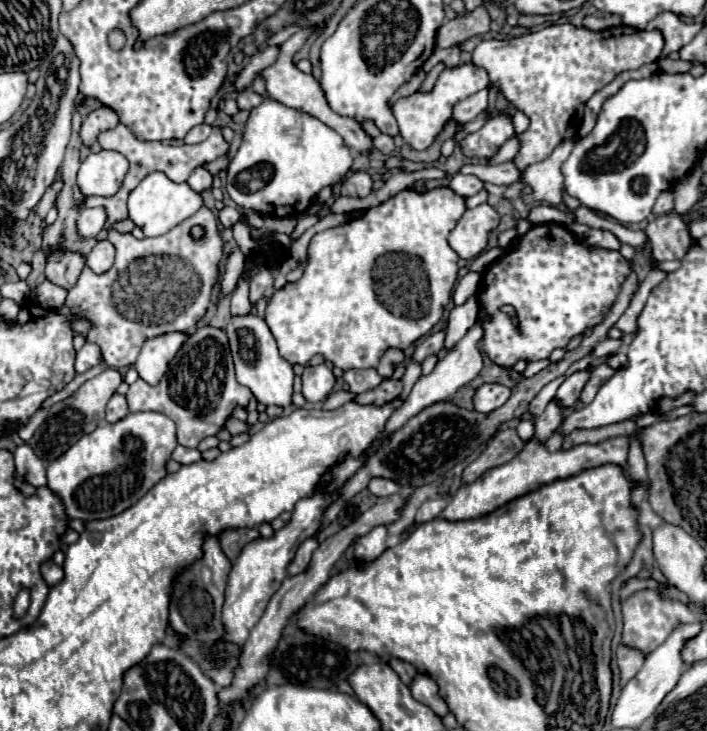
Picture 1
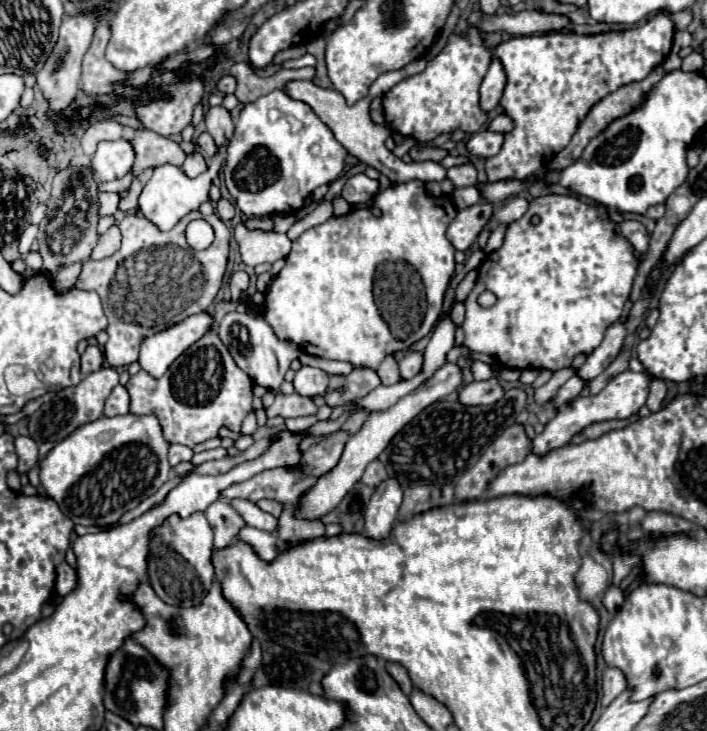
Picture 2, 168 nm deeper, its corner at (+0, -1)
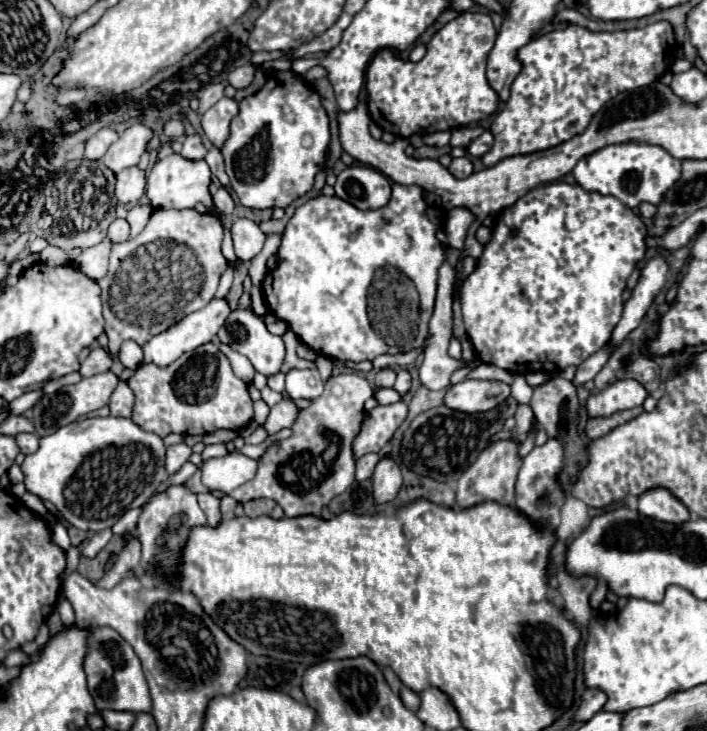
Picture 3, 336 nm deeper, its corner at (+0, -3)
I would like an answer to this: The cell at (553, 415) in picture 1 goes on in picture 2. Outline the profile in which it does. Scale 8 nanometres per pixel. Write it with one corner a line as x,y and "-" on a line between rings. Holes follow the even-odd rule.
575,373
561,389
559,389
559,393
557,393
557,397
553,399
553,407
561,407
561,405
567,405
571,399
575,399
579,393
581,393
581,389
585,387
585,381

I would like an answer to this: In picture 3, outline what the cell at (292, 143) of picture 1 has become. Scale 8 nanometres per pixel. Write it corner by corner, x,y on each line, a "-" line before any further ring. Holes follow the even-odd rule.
293,71
269,73
269,81
255,95
245,97
239,103
239,115
231,121
231,135
223,145
225,169
231,179
231,189
239,197
241,205
247,209
263,211
273,207
289,207
297,197
303,197
311,191
313,179
319,171
325,169
329,159
329,117
321,105
319,95
309,89
309,85
295,75

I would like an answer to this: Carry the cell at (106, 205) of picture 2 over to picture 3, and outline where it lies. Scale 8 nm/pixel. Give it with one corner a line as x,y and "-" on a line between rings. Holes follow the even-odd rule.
139,167
123,169
117,175
115,197
121,205
135,205
145,193
145,173

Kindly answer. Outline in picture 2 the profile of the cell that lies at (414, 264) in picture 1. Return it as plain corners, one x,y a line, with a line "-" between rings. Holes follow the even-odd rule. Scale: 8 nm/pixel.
409,181
381,191
373,199
373,207
351,209
341,217
333,215
293,241
285,267
265,293
265,321
279,339
291,341
315,357
377,369
387,355
407,351
433,329
455,271
455,249
445,237
447,225
455,217
455,205
427,195
423,181
-
373,207
381,213
375,215

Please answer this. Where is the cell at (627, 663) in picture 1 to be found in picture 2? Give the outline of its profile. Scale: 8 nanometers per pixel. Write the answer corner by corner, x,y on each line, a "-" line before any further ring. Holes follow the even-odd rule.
605,669
603,673
603,697
601,697
601,705
607,707
617,695
621,695
627,687
625,675
619,669

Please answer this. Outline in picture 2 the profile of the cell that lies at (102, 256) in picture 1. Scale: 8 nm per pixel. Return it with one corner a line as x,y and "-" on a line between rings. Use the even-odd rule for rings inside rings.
113,225
113,227
109,227
107,233
103,233
99,237
99,243
93,249
89,259
105,259
105,257
113,255
119,249
119,245
121,245
121,233
119,233
119,227

